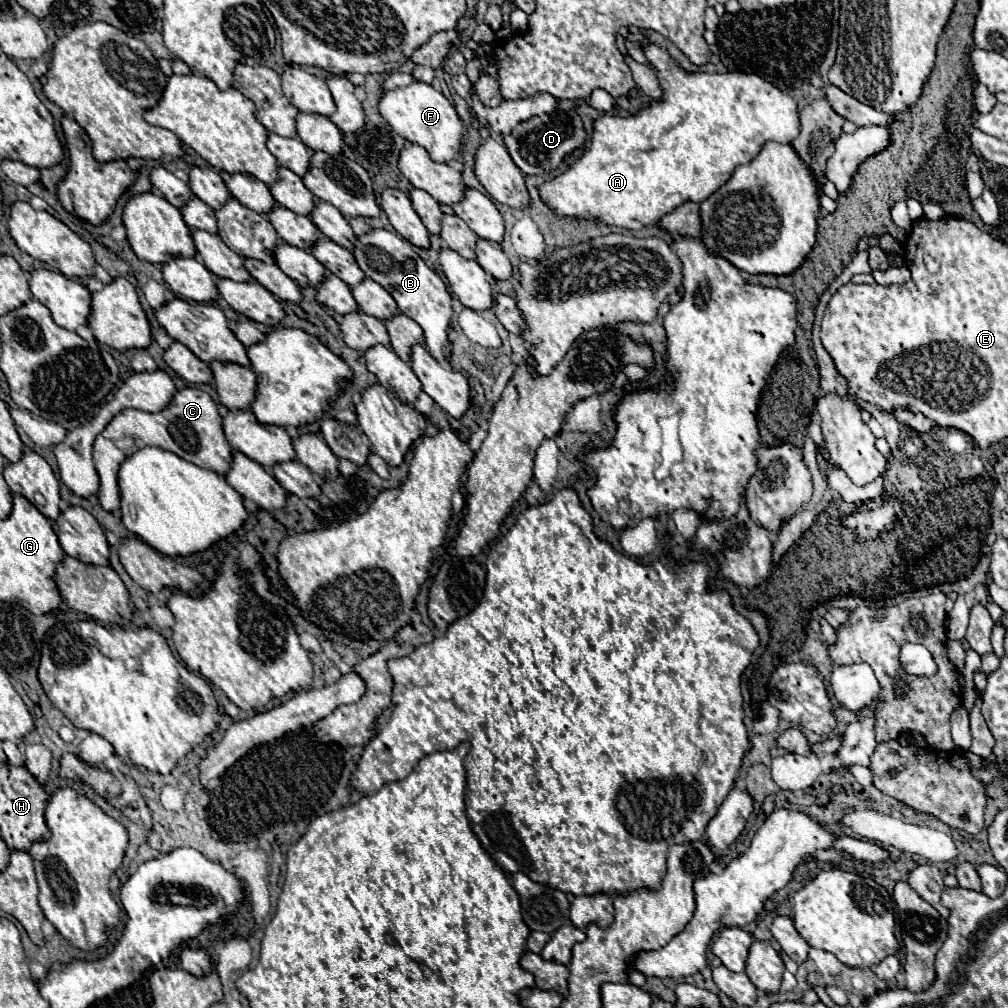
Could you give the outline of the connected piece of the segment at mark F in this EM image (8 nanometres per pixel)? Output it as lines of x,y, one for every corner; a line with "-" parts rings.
415,82
411,86
385,92
379,102
379,112
399,136
423,146
435,162
449,164
457,158
463,140
463,120
459,118
453,104
431,84

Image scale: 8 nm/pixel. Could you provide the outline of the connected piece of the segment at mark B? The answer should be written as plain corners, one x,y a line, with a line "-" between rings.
371,230
369,234
363,234
357,238
353,256
359,264
359,268
367,274
367,278
381,284
397,302
401,314
413,318
425,332
425,346
437,358
439,362
447,360
447,328
451,326
453,306
451,296
447,292
445,282
439,278
437,272
433,272
423,258
413,250
413,244
409,244
405,238
391,234
387,230

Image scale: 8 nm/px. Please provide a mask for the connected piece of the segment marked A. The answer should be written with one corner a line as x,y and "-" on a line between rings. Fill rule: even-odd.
657,44
643,48
653,64
663,88
663,102
653,102
635,116
601,116
593,126
591,146
585,154
561,176
539,186
543,200
563,216
597,218
605,224
641,230
655,224
665,214
679,208
683,202
703,202
721,188
741,164
751,162
767,140
791,144
799,134
799,114
795,100
755,74
687,74
667,56

